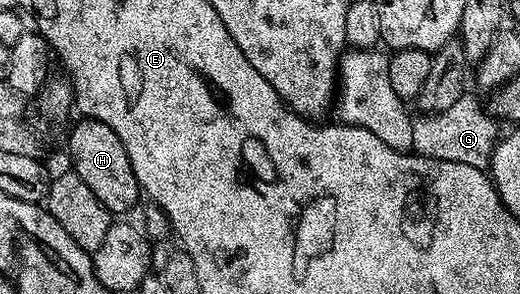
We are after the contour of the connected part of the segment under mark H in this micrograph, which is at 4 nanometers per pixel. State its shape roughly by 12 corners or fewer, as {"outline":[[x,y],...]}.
{"outline":[[77,119],[71,167],[113,214],[142,189],[126,146],[97,120]]}

